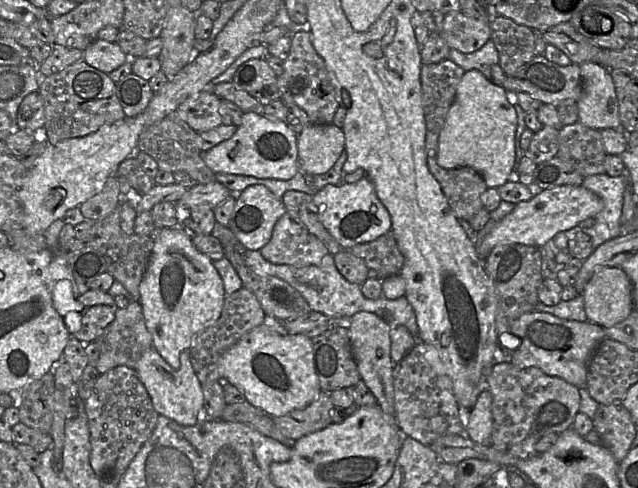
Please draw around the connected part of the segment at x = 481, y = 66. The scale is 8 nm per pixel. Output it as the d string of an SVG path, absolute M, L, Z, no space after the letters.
M491 39L480 50L473 53L465 54L456 49L451 49L448 59L460 66L465 72L470 70L481 72L492 83L492 66L499 65L498 51Z

